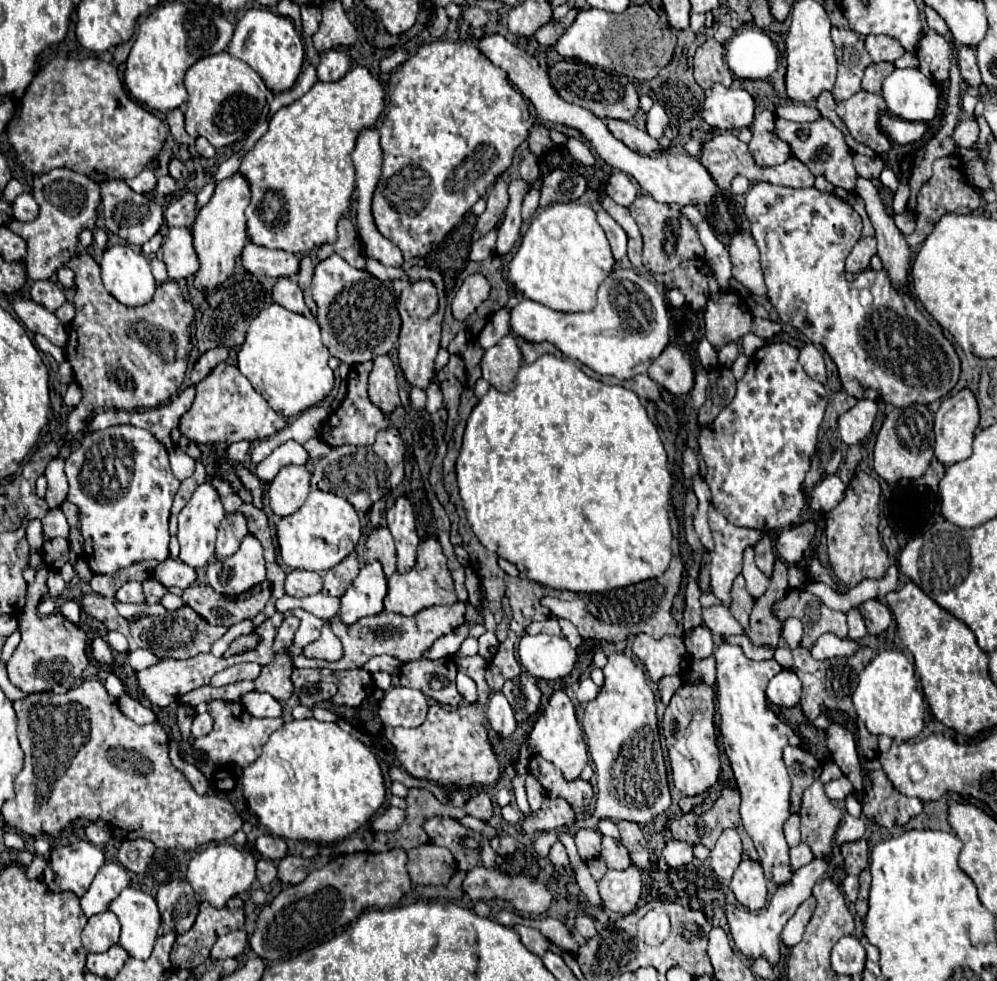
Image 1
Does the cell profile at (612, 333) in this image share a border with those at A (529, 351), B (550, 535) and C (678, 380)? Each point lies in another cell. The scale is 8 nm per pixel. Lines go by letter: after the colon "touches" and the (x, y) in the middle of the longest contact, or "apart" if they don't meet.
A: touches (533, 342)
B: touches (571, 359)
C: touches (660, 353)

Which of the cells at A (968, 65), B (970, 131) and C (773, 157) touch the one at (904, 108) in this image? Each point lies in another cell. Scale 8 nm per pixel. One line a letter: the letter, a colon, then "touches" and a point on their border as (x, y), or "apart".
A: apart
B: apart
C: apart

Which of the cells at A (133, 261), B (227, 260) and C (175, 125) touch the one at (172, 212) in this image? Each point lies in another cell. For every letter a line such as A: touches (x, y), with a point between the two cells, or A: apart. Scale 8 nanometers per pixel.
A: apart
B: touches (194, 219)
C: apart

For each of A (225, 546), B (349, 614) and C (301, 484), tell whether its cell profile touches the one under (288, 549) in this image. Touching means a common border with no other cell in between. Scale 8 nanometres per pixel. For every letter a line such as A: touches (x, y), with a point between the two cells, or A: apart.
A: apart
B: apart
C: touches (299, 508)

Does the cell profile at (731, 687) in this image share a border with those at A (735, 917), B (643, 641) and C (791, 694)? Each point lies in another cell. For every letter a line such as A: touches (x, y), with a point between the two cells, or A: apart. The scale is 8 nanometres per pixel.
A: touches (788, 881)
B: apart
C: touches (769, 682)

